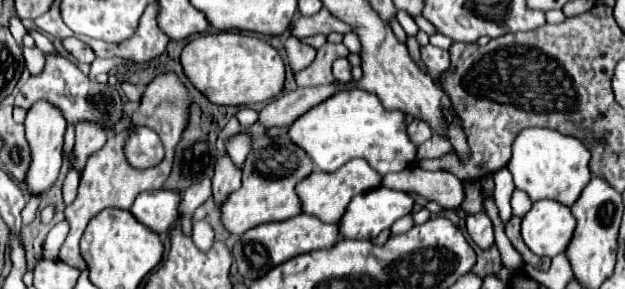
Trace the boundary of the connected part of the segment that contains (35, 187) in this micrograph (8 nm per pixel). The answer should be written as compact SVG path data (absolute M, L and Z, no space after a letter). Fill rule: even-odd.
M38 101L38 105L34 105L34 109L28 111L28 115L26 115L26 141L32 151L32 161L30 161L30 167L24 175L24 183L26 183L26 189L30 195L44 195L58 179L58 173L62 167L64 133L66 133L66 119L62 117L62 113L58 113L58 109L46 105L46 101Z

